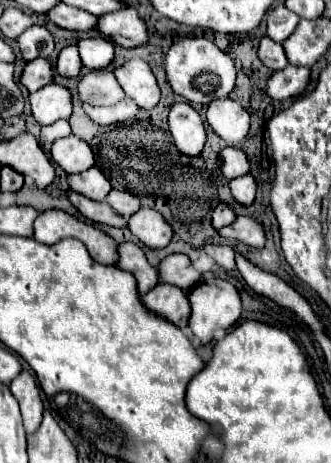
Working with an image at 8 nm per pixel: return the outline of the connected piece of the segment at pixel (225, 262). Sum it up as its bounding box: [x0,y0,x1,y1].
[203,244,235,270]

